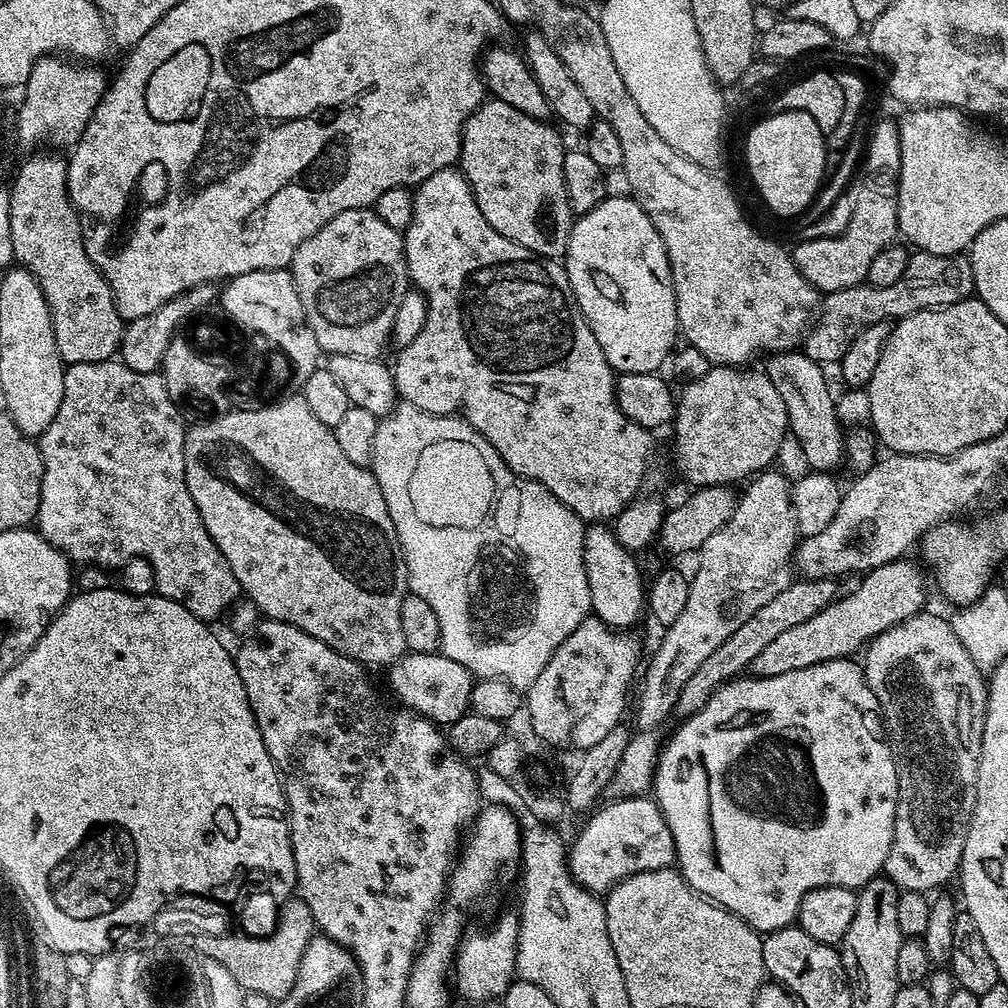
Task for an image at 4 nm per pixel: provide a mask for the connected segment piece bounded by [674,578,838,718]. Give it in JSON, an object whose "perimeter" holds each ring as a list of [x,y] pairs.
{"perimeter":[[[797,579],[789,588],[782,590],[782,594],[777,594],[773,600],[766,602],[766,606],[762,606],[762,610],[750,614],[750,619],[742,622],[742,626],[738,626],[738,630],[734,630],[734,634],[730,634],[730,638],[726,638],[726,642],[722,642],[722,645],[718,646],[714,653],[710,654],[710,657],[706,658],[706,661],[702,662],[702,665],[698,666],[698,670],[690,676],[690,681],[686,682],[680,691],[674,709],[675,715],[679,715],[680,718],[692,716],[705,705],[721,685],[747,673],[751,669],[756,655],[773,638],[778,638],[778,634],[790,630],[790,626],[799,626],[801,622],[806,622],[806,618],[814,618],[814,614],[818,614],[826,605],[837,599],[836,584],[835,579]]]}

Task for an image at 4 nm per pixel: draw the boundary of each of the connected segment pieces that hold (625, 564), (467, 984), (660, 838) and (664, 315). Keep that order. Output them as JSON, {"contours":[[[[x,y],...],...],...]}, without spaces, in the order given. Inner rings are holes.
{"contours":[[[[592,526],[584,533],[584,565],[590,586],[590,602],[595,619],[606,627],[628,630],[646,612],[646,580],[640,577],[633,553],[616,541],[616,533],[608,526]]],[[[515,911],[504,912],[489,928],[477,936],[465,935],[456,950],[454,961],[454,992],[468,1000],[492,1000],[503,997],[516,976],[516,947],[520,918]]],[[[633,796],[631,800],[612,800],[605,808],[598,808],[581,826],[576,841],[571,841],[566,852],[572,877],[588,892],[606,894],[626,876],[676,864],[676,843],[668,825],[669,817],[660,812],[655,799]]],[[[609,195],[598,207],[573,223],[562,263],[568,272],[576,304],[594,338],[598,338],[598,346],[602,346],[602,354],[606,354],[606,362],[613,373],[659,373],[660,367],[663,364],[665,367],[666,361],[673,355],[674,345],[677,343],[675,340],[678,340],[672,271],[666,246],[658,230],[654,230],[654,222],[650,222],[640,204],[627,195],[624,196]]]]}

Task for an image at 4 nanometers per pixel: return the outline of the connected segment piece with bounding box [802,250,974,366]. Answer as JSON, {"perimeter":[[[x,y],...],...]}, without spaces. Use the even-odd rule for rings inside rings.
{"perimeter":[[[919,250],[913,251],[908,257],[906,271],[902,273],[902,278],[894,282],[894,286],[876,288],[867,282],[855,284],[853,288],[843,288],[837,292],[829,292],[823,297],[822,303],[818,308],[818,315],[814,323],[809,327],[802,340],[803,355],[809,356],[814,362],[822,366],[835,365],[850,350],[850,342],[858,338],[874,322],[891,320],[893,322],[901,320],[903,316],[909,316],[915,312],[921,312],[927,308],[945,308],[954,302],[962,302],[969,299],[974,292],[974,270],[972,261],[967,255],[957,254],[955,256],[943,256],[942,254],[930,254]]]}

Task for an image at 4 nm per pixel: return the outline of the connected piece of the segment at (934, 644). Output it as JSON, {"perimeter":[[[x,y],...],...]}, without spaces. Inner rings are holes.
{"perimeter":[[[921,610],[876,636],[863,656],[864,677],[880,703],[898,774],[900,801],[884,872],[887,879],[893,880],[903,891],[932,894],[940,890],[935,888],[942,887],[960,871],[962,850],[976,805],[976,779],[984,737],[984,715],[988,709],[986,680],[980,668],[974,666],[974,658],[966,654],[966,646],[958,642],[958,634],[954,634],[951,623],[940,616],[931,616],[928,610]]]}

